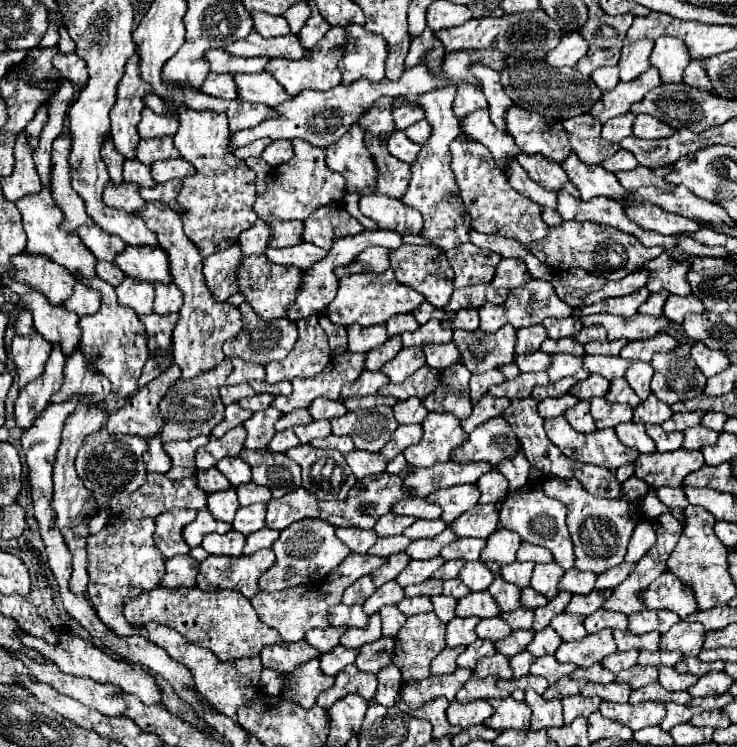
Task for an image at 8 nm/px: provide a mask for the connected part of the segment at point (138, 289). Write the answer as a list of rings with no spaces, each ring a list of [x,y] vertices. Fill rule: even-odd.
[[[124,279],[118,287],[118,303],[124,307],[132,307],[136,315],[150,315],[154,307],[154,287],[150,283],[136,283],[132,279]]]

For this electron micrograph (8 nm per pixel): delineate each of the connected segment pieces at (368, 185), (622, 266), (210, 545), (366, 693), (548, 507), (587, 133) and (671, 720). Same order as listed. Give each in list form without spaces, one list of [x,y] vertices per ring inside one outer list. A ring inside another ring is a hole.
[[[354,123],[342,139],[326,147],[326,165],[346,177],[346,191],[368,195],[376,187],[376,165],[370,159],[368,149],[362,141],[364,133],[358,123]]]
[[[564,221],[560,227],[552,227],[544,241],[538,241],[528,247],[534,257],[538,257],[544,265],[558,269],[570,269],[570,267],[582,267],[590,273],[602,275],[612,281],[620,281],[628,273],[640,269],[644,261],[650,261],[662,253],[662,247],[642,247],[636,237],[630,237],[618,229],[610,229],[604,225],[594,225],[590,221],[576,223],[576,221]]]
[[[228,531],[224,535],[218,533],[210,533],[204,537],[202,547],[210,553],[210,555],[232,555],[238,557],[242,555],[242,547],[244,547],[244,535],[238,531]]]
[[[354,663],[352,665],[346,665],[338,675],[336,675],[336,681],[330,689],[322,691],[318,695],[318,705],[322,709],[330,709],[330,705],[350,693],[358,693],[362,695],[366,701],[370,701],[374,697],[374,691],[376,691],[376,675],[372,673],[362,673]]]
[[[528,481],[522,489],[518,489],[518,493],[510,495],[500,511],[500,525],[516,531],[522,541],[526,543],[534,543],[534,545],[542,545],[546,549],[552,551],[554,561],[562,567],[562,569],[572,569],[574,567],[574,551],[572,551],[572,539],[570,533],[566,529],[566,507],[544,495],[542,483],[540,481]]]
[[[578,115],[562,123],[570,135],[572,151],[586,165],[602,165],[602,161],[606,161],[620,149],[620,145],[604,141],[600,137],[602,123],[598,123],[592,115]]]
[[[668,703],[666,705],[666,717],[664,721],[660,723],[660,727],[664,731],[670,731],[674,725],[678,723],[688,723],[692,719],[694,711],[688,707],[688,705],[676,705],[676,703]]]

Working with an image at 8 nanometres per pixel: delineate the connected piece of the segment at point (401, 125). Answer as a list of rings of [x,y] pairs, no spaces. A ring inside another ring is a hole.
[[[402,105],[394,109],[394,123],[398,131],[404,131],[406,127],[414,125],[416,121],[424,119],[424,109],[422,107],[412,107],[412,105]]]

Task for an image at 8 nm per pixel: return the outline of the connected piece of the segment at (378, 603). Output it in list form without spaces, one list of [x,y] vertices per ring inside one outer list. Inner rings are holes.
[[[388,581],[386,585],[378,587],[378,589],[372,593],[372,597],[366,599],[366,603],[364,603],[364,613],[372,615],[372,613],[376,613],[380,607],[384,607],[384,605],[398,605],[402,599],[404,599],[404,589],[402,589],[396,581]]]

